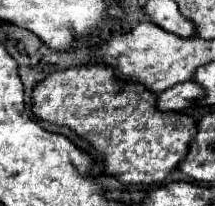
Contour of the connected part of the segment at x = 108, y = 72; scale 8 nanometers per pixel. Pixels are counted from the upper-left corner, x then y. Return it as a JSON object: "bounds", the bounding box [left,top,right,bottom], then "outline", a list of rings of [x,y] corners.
{"bounds":[32,65,196,185],"outline":[[[82,65],[50,73],[32,91],[32,113],[36,113],[36,117],[42,121],[74,129],[102,155],[104,173],[114,175],[120,183],[126,185],[162,181],[186,157],[190,139],[196,135],[196,123],[192,117],[174,111],[160,111],[152,91],[134,81],[114,79],[114,69],[108,65]]]}

